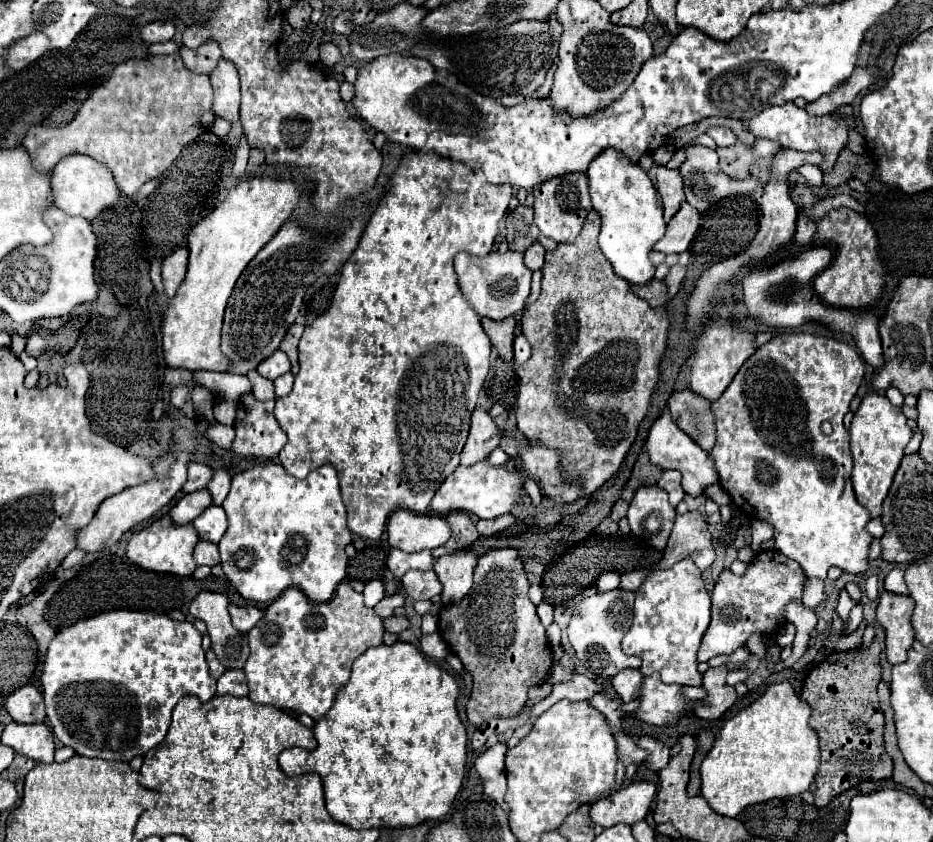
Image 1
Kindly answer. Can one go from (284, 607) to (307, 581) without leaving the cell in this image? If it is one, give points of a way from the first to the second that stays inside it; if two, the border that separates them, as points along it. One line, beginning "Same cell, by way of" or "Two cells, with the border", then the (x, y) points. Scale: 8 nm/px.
Two cells, with the border (269, 603), (277, 601), (277, 598), (280, 598), (281, 594), (285, 593), (285, 590), (292, 587), (301, 589), (302, 593), (310, 601), (316, 602)

